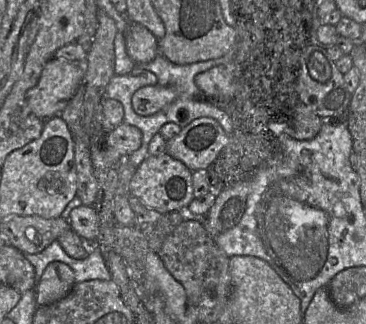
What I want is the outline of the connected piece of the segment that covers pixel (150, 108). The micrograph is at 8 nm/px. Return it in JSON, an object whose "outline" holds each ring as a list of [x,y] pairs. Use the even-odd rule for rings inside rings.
{"outline":[[[147,85],[133,94],[132,107],[138,115],[150,116],[171,104],[176,97],[173,86]]]}

